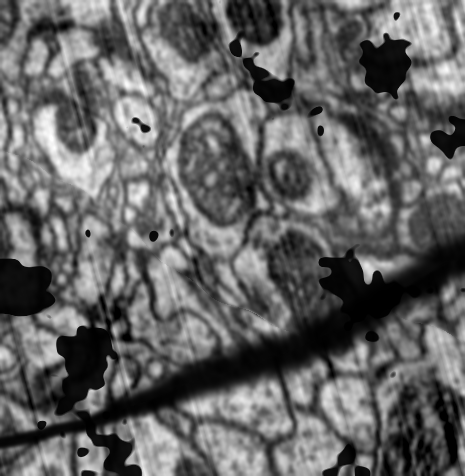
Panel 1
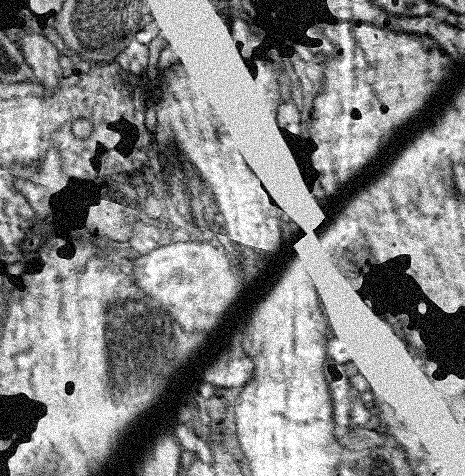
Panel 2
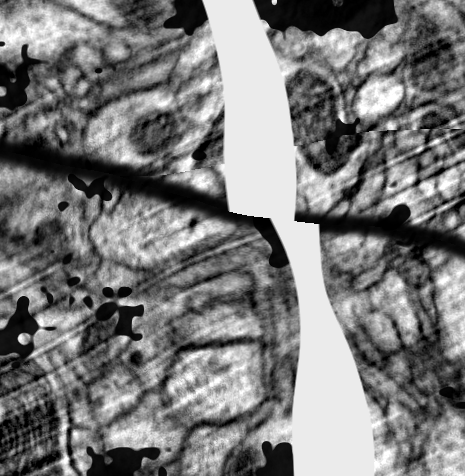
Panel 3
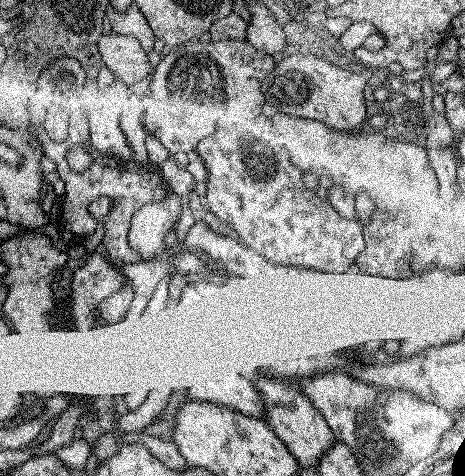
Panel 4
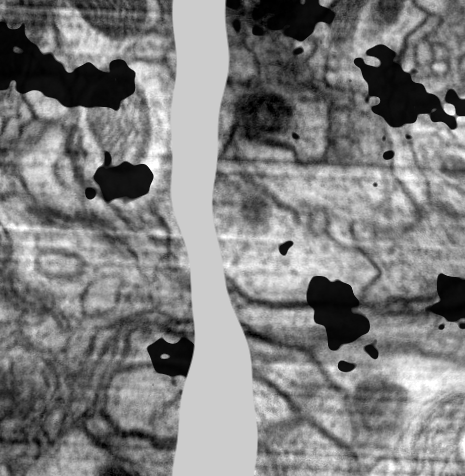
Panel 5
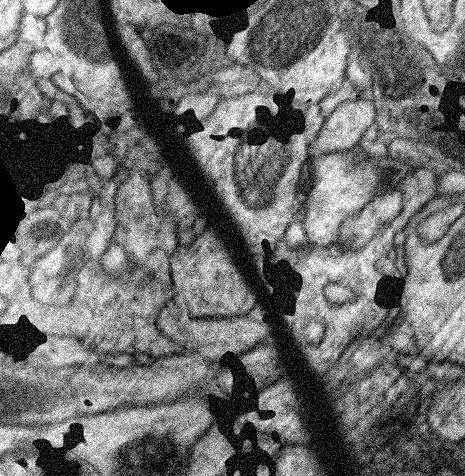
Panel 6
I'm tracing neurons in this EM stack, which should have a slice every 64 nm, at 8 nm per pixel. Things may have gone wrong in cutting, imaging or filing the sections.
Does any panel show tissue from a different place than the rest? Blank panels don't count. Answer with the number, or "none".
2

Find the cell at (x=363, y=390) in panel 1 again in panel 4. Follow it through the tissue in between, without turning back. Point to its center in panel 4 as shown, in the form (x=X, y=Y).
(x=337, y=468)

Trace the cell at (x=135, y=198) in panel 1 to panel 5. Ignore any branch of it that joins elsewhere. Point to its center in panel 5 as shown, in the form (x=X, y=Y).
(x=33, y=128)

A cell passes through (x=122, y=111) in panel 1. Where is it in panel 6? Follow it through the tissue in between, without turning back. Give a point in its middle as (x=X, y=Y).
(x=342, y=132)

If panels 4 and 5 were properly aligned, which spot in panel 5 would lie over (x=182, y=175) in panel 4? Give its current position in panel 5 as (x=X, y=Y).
(x=139, y=238)

